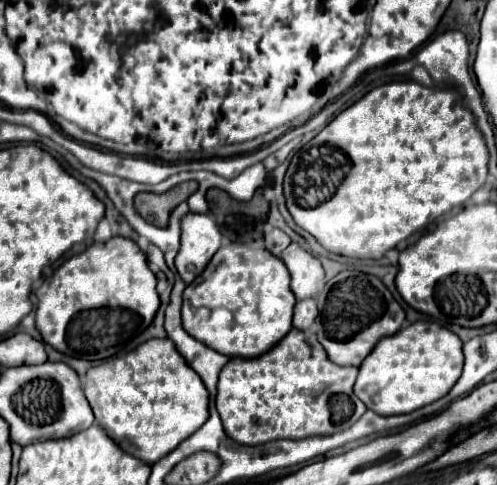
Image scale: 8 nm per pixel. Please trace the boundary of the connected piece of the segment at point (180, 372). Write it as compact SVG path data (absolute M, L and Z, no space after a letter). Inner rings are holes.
M151 339L135 351L100 361L87 371L83 389L107 435L125 453L149 465L171 453L209 419L209 393L169 339Z

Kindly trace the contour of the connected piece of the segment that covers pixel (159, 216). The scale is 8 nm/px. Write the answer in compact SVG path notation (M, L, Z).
M185 181L185 183L179 183L179 185L175 185L173 189L161 193L161 195L157 195L157 193L139 193L133 199L133 203L135 203L137 213L145 221L149 221L157 227L163 227L163 225L167 225L171 209L177 207L181 201L185 201L195 189L197 189L195 181Z

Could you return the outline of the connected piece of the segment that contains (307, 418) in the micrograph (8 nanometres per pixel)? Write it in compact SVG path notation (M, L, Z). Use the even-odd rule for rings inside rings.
M291 329L269 353L263 353L257 359L231 359L221 371L215 403L225 433L239 445L263 445L275 439L305 439L343 431L367 411L365 403L353 393L358 371L359 367L329 361L313 331Z

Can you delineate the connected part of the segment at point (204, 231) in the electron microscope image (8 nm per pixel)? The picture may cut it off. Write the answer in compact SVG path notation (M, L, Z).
M189 211L181 219L181 247L175 267L185 283L191 283L221 247L221 231L211 213Z

